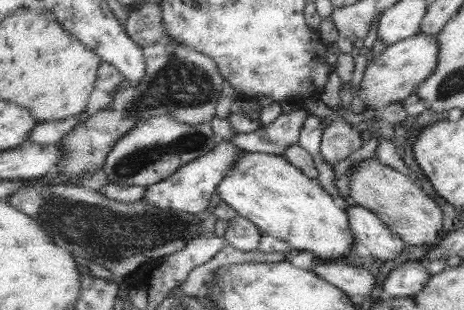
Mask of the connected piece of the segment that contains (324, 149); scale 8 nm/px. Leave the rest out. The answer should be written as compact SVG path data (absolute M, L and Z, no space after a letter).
M318 98L306 101L305 108L310 115L328 120L328 125L322 130L322 138L318 144L320 155L324 157L326 163L332 165L339 160L344 160L351 152L362 146L360 131L354 130L350 122L344 122L342 116L334 113Z

